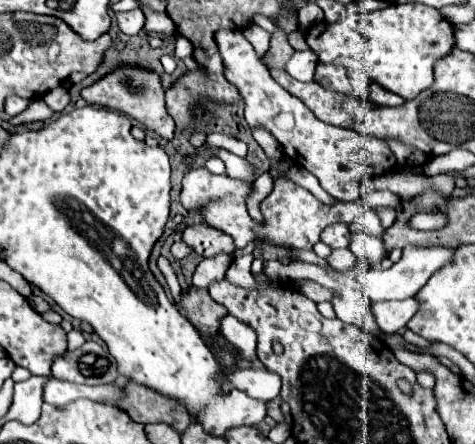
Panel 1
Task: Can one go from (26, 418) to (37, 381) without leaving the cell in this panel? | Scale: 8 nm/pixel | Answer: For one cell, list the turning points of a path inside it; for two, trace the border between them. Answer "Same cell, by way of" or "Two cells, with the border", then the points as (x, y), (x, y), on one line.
Same cell, by way of (32, 400)

